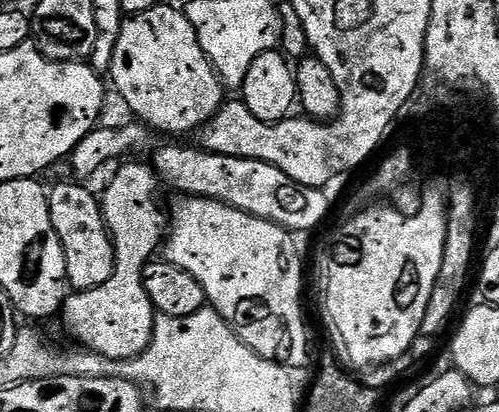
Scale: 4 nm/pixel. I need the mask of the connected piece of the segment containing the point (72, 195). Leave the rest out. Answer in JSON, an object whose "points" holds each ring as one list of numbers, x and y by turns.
{"points":[[76,183,80,185,56,185,51,186,49,195,48,195,48,206,50,207,50,223,54,223,54,231,58,235,58,239,62,243,62,251,66,255,66,275,68,276,68,284,73,290,83,291,85,289,97,289,102,287,102,283,106,283,106,279,110,279,114,275,116,270,116,246,114,244,113,234,110,232,109,222,104,216,104,211,101,205,101,202,98,200,97,194,96,197,87,189,87,184]]}

